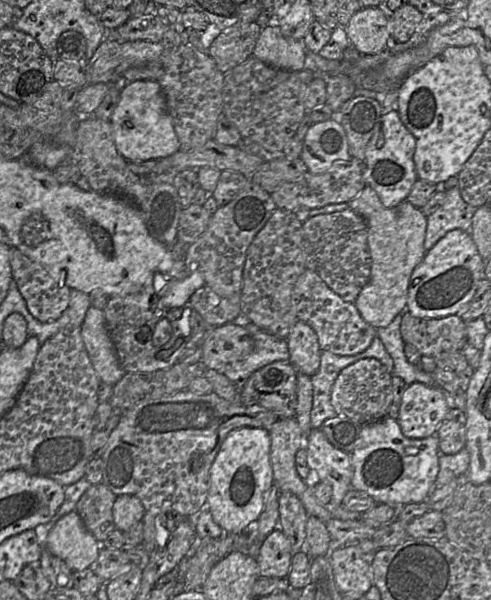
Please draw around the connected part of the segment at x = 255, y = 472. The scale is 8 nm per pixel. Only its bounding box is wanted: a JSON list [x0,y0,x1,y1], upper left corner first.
[205,427,273,533]

